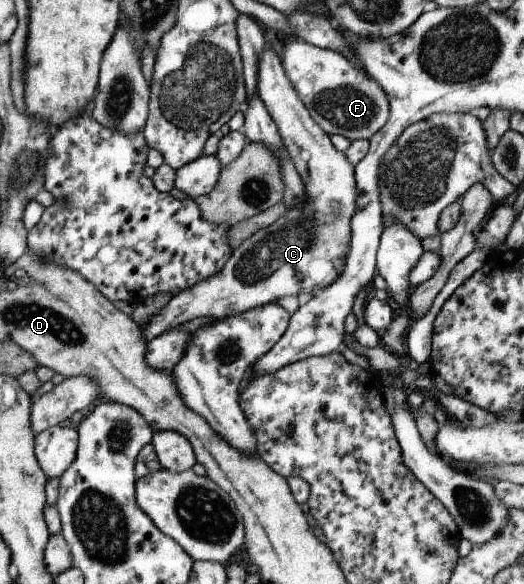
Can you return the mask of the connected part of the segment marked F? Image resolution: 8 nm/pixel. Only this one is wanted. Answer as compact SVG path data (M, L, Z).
M292 36L282 37L281 65L290 84L294 87L296 96L308 109L312 120L328 135L340 135L346 140L368 140L378 132L388 120L389 106L382 88L376 84L369 74L360 68L354 68L340 52L332 49L321 49L315 45L296 39Z

